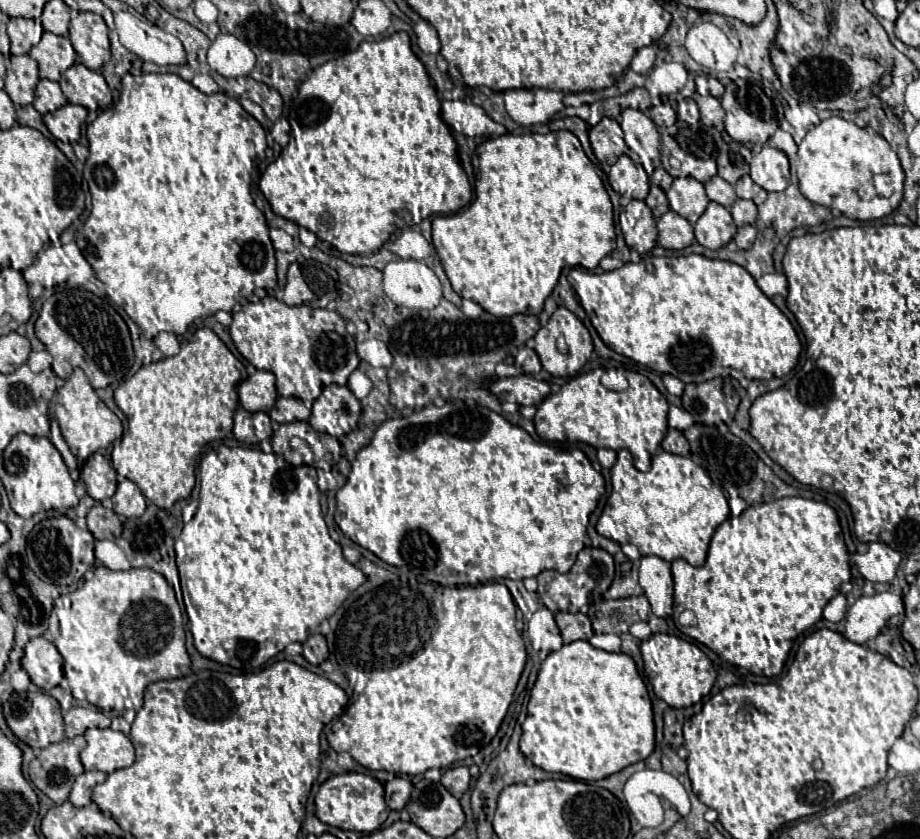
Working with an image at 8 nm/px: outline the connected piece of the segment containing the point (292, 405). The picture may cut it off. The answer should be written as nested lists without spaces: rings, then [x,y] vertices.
[[[277,398],[269,416],[271,420],[285,424],[285,422],[295,422],[295,420],[307,420],[311,416],[311,410],[299,398]]]

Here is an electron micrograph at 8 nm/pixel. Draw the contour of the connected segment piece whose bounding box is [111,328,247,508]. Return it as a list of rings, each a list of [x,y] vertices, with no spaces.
[[[201,328],[191,334],[181,352],[171,358],[161,358],[143,366],[133,378],[125,380],[115,390],[115,404],[127,416],[127,427],[121,438],[121,448],[113,448],[111,462],[117,474],[135,482],[143,496],[159,508],[171,508],[177,500],[187,500],[195,486],[195,464],[201,448],[211,440],[221,440],[233,430],[233,416],[239,406],[237,386],[247,378],[245,366],[217,338],[211,328]]]

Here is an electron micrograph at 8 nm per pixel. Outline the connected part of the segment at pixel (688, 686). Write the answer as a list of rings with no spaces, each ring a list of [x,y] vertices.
[[[653,634],[649,640],[641,644],[641,654],[645,662],[645,676],[657,698],[665,700],[671,708],[687,708],[697,704],[703,696],[707,696],[717,680],[717,672],[705,652],[683,638],[673,634]]]

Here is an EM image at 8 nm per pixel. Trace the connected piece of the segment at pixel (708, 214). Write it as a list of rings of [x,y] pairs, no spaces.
[[[709,202],[707,210],[701,214],[701,218],[695,224],[697,242],[711,250],[723,248],[735,236],[735,232],[737,226],[731,218],[731,212],[717,202]]]

